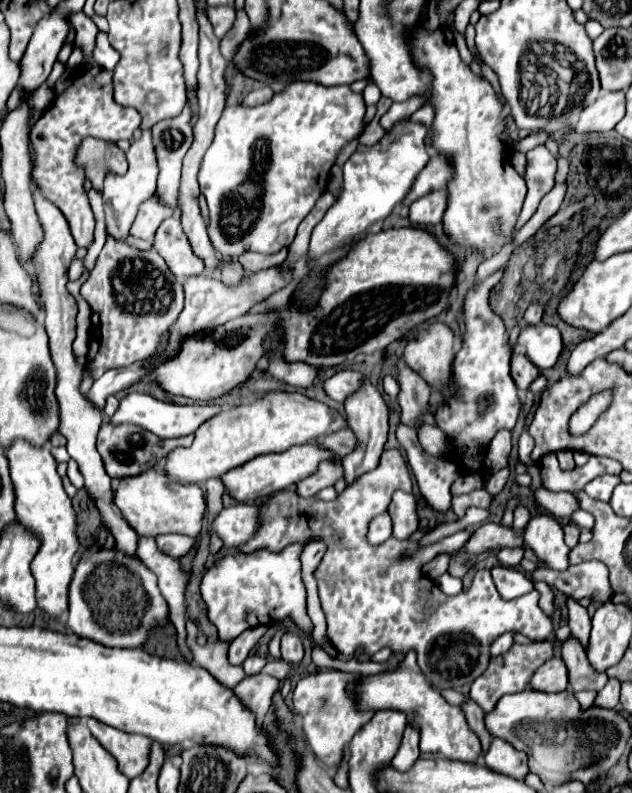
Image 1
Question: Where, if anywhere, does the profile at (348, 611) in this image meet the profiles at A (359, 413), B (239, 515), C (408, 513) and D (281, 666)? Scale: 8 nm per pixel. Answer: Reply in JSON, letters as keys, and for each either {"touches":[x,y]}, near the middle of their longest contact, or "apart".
{"A":{"touches":[370,470]},"B":{"touches":[256,528]},"C":{"touches":[393,495]},"D":"apart"}

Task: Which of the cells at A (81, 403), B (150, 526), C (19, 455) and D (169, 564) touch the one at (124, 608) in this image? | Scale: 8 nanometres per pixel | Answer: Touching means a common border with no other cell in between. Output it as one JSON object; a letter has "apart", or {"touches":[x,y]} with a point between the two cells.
{"A":{"touches":[125,554]},"B":"apart","C":{"touches":[68,589]},"D":{"touches":[157,585]}}

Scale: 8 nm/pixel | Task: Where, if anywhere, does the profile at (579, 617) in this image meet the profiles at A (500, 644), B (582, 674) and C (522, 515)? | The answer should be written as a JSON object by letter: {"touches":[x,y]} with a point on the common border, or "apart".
{"A":"apart","B":{"touches":[578,640]},"C":"apart"}

